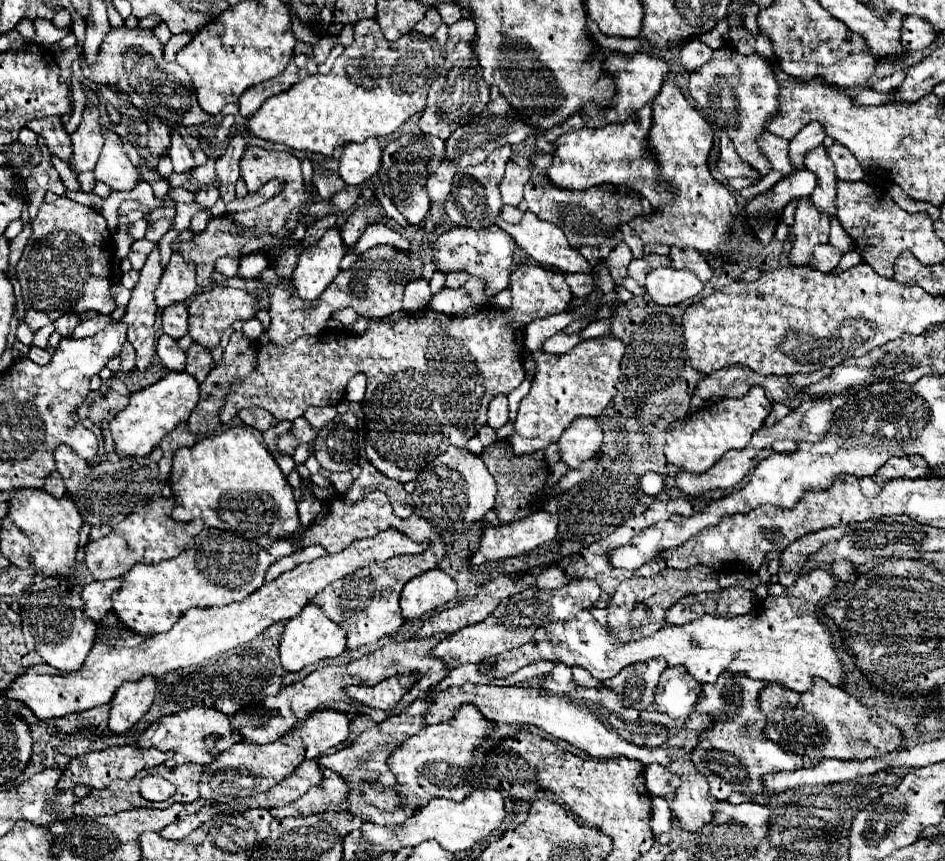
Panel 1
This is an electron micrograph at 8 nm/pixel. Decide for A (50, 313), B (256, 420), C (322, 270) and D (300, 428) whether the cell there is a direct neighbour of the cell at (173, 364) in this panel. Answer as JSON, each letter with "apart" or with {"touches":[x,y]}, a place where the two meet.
{"A":"apart","B":"apart","C":"apart","D":"apart"}

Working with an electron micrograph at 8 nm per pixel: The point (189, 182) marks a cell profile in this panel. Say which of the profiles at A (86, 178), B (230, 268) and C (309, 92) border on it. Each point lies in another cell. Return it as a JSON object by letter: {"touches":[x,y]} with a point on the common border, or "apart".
{"A":"apart","B":"apart","C":"apart"}

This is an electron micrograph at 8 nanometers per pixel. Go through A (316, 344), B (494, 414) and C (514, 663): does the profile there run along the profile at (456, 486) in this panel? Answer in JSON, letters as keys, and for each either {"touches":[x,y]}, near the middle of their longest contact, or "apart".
{"A":{"touches":[437,456]},"B":"apart","C":"apart"}

